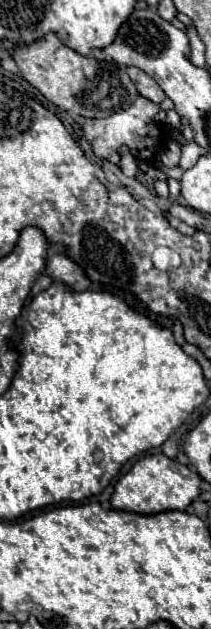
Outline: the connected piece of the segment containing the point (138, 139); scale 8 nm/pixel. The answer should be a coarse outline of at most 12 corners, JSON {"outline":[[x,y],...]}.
{"outline":[[138,97],[122,113],[80,125],[98,157],[118,163],[128,145],[136,159],[152,159],[162,127],[158,105]]}

